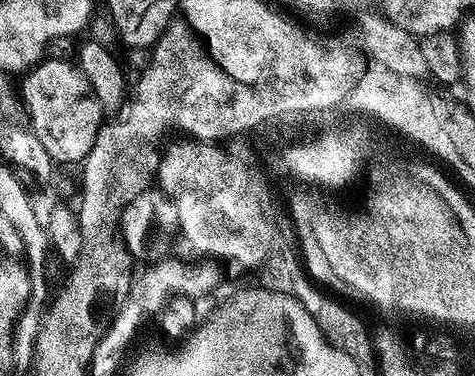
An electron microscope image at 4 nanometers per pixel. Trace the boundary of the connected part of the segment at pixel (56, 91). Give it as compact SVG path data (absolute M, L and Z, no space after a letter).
M45 59L26 73L29 74L21 85L23 108L43 145L56 162L81 163L96 143L97 132L103 124L103 110L93 88L76 64L68 60Z

